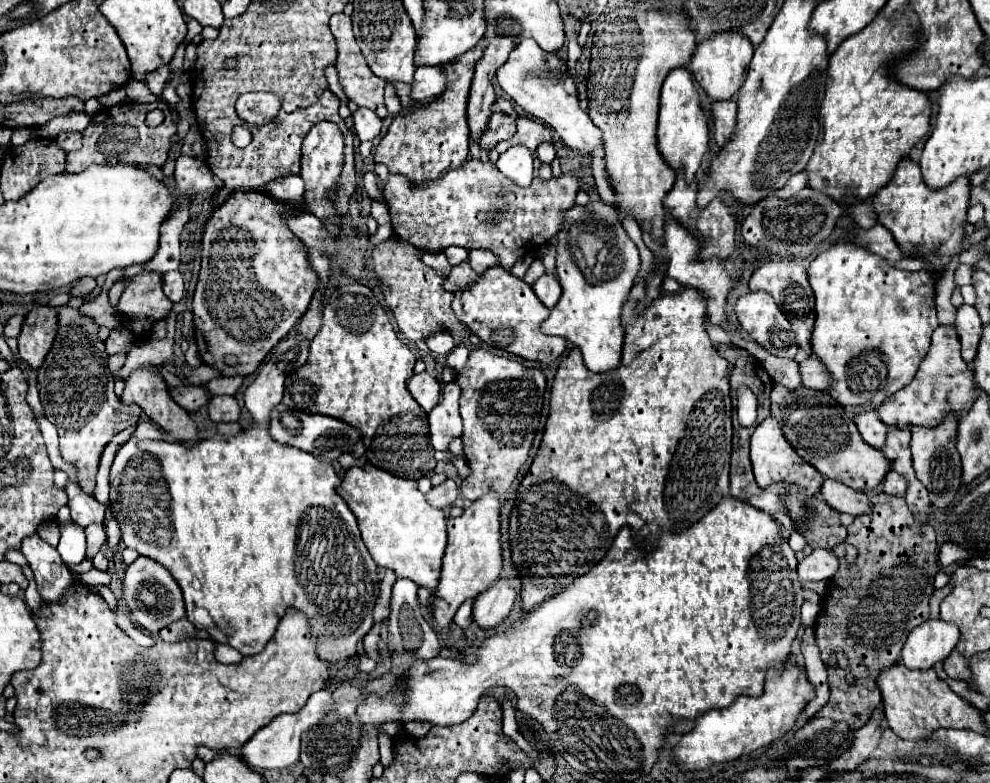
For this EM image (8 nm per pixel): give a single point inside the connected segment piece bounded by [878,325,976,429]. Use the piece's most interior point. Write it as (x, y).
(944, 385)

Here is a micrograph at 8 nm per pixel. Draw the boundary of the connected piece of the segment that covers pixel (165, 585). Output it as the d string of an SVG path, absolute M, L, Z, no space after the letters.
M138 557L134 563L128 565L122 583L122 599L126 603L126 609L130 611L132 623L150 633L160 633L160 629L186 617L184 599L178 583L168 573L168 569L164 569L164 565L148 557Z

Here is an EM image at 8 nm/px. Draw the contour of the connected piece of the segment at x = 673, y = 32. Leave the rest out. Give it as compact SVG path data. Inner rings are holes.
M632 7L614 9L606 17L600 17L596 23L596 33L592 39L592 61L588 75L588 115L592 123L604 133L606 149L606 169L612 189L616 193L614 207L618 219L632 217L642 231L648 231L652 237L664 237L664 197L674 187L676 173L662 161L662 155L656 147L656 125L658 125L658 97L660 87L666 75L672 69L686 67L696 49L696 35L690 27L686 13L680 11L638 11Z

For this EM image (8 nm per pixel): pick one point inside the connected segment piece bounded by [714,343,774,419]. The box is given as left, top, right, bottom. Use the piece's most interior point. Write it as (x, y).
(747, 371)

